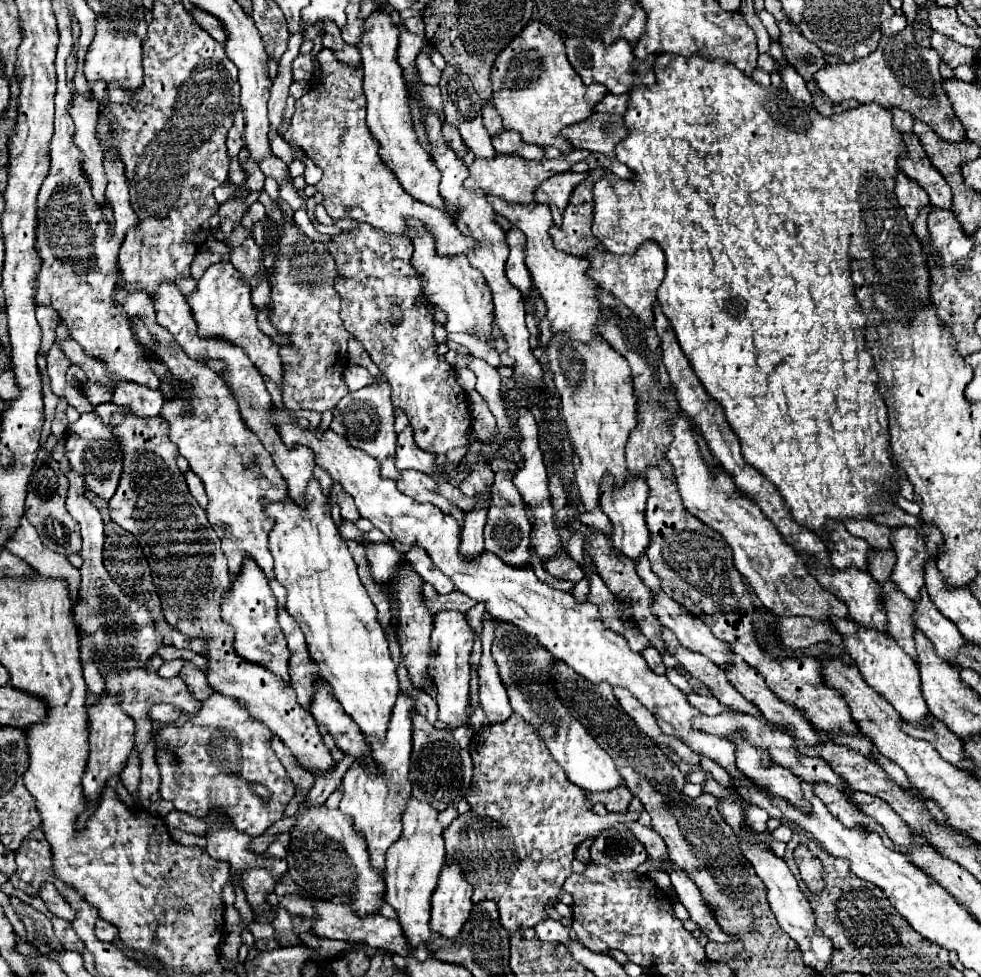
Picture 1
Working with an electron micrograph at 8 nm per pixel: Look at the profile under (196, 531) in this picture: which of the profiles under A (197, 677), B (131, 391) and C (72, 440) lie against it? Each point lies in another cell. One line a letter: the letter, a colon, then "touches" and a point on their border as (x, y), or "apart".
A: touches (207, 682)
B: touches (134, 414)
C: touches (122, 462)

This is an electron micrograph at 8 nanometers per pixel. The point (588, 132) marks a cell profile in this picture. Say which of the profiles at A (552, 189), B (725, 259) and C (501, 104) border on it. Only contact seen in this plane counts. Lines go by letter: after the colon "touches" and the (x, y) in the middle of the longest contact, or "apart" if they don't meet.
A: apart
B: touches (623, 137)
C: touches (567, 126)

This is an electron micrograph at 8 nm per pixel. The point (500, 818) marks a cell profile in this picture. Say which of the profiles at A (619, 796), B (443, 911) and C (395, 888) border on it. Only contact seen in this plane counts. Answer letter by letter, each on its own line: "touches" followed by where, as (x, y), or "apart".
A: touches (617, 811)
B: touches (464, 877)
C: touches (444, 850)

